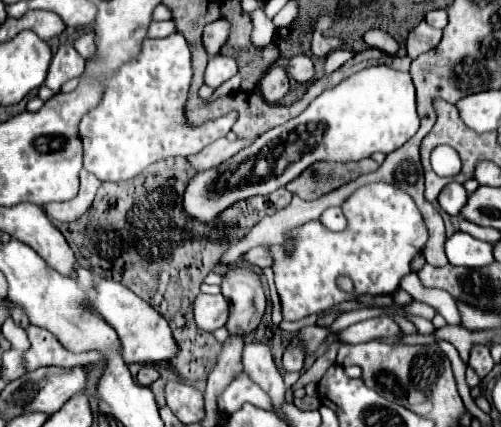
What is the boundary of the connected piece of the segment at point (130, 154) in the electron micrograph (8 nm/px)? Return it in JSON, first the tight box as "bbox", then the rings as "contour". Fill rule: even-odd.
{"bbox":[79,32,237,182],"contour":[[[179,32],[155,40],[145,38],[139,56],[119,66],[107,80],[101,102],[79,122],[85,152],[83,168],[99,180],[123,182],[135,178],[157,160],[197,154],[217,138],[227,136],[237,122],[235,110],[201,126],[185,124],[181,110],[187,100],[191,74],[189,44]]]}

